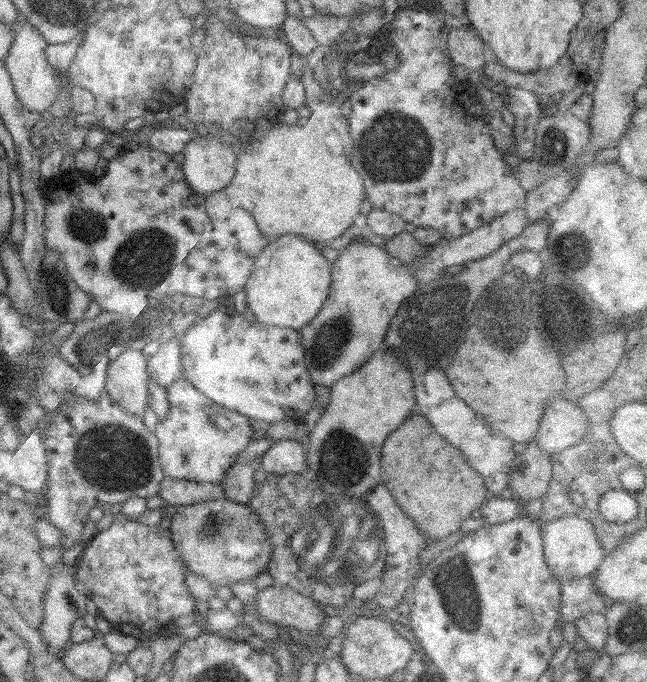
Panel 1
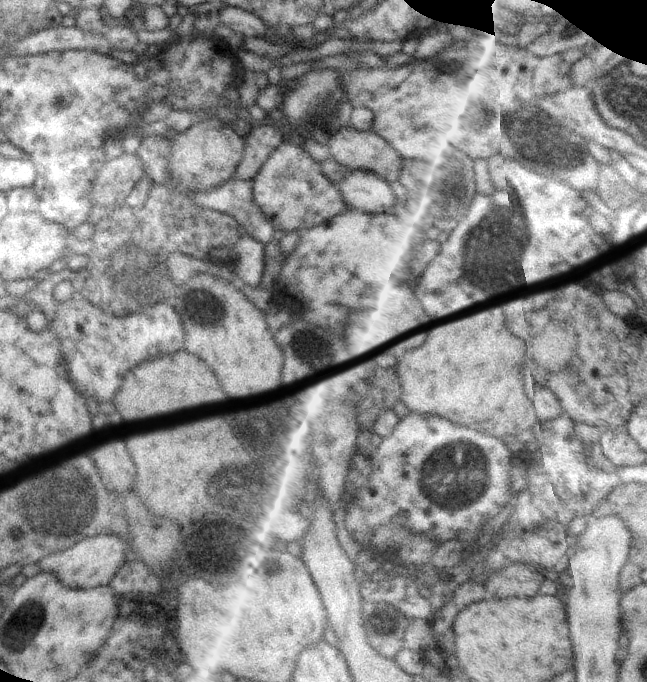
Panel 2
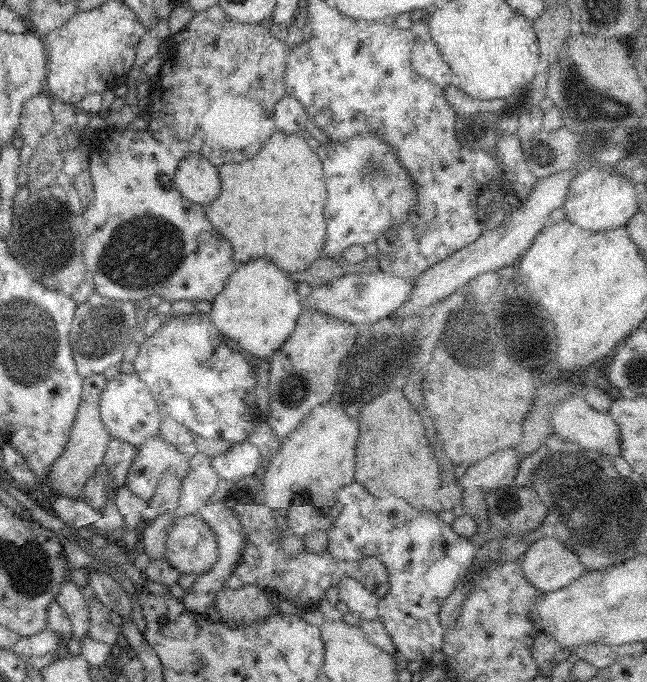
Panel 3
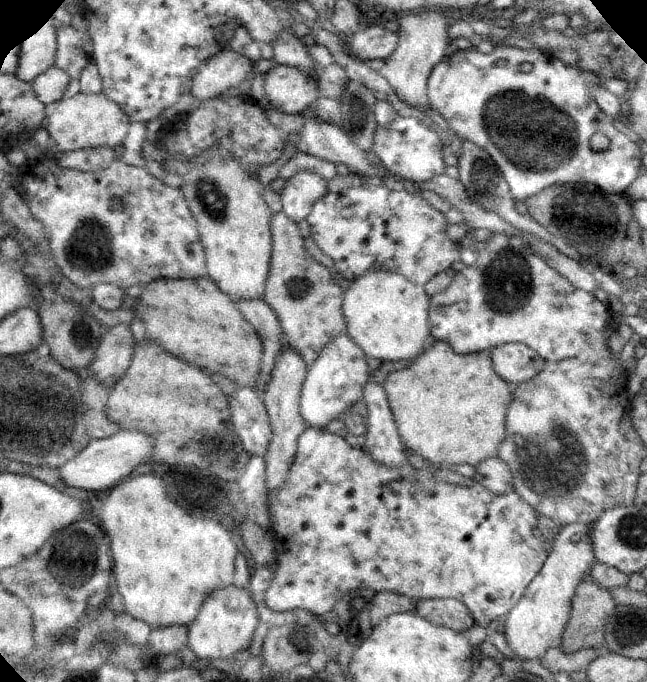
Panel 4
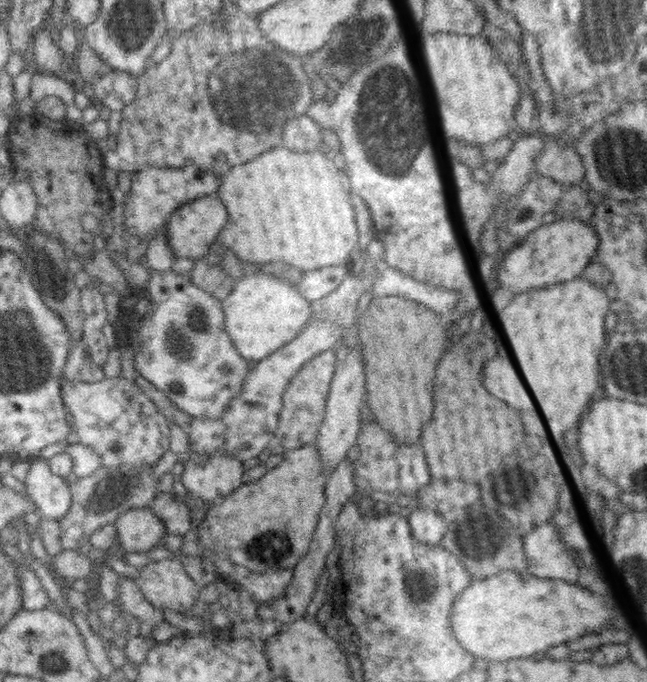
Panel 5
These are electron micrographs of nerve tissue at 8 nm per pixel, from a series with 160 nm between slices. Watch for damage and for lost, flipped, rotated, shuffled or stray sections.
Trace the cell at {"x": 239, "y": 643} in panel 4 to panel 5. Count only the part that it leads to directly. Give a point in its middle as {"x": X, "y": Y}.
{"x": 556, "y": 253}

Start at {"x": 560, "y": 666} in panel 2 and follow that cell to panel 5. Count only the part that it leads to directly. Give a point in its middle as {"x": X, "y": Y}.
{"x": 457, "y": 85}

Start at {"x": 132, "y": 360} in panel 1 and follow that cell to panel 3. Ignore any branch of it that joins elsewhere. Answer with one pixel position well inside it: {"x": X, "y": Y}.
{"x": 88, "y": 441}

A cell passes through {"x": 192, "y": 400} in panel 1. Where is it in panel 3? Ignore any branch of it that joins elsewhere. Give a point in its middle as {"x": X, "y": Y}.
{"x": 154, "y": 458}

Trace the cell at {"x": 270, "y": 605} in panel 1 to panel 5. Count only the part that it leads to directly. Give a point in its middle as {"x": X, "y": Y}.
{"x": 164, "y": 583}

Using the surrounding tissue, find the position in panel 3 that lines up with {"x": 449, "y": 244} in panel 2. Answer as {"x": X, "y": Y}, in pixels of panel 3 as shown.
{"x": 156, "y": 298}

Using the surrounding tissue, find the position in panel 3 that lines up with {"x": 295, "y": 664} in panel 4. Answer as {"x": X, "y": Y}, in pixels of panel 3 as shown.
{"x": 564, "y": 137}

